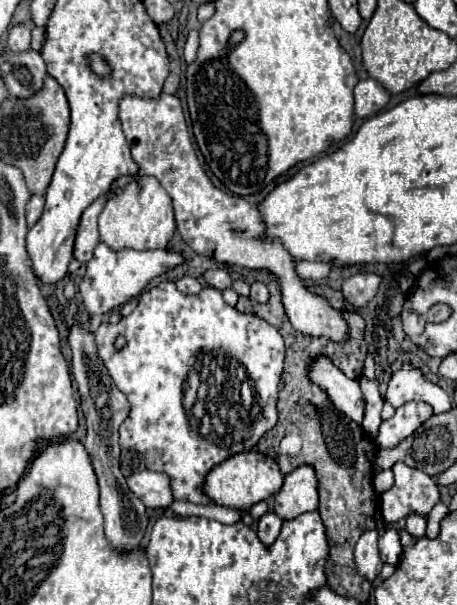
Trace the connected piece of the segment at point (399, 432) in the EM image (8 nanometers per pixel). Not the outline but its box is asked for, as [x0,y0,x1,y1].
[376,402,432,448]

